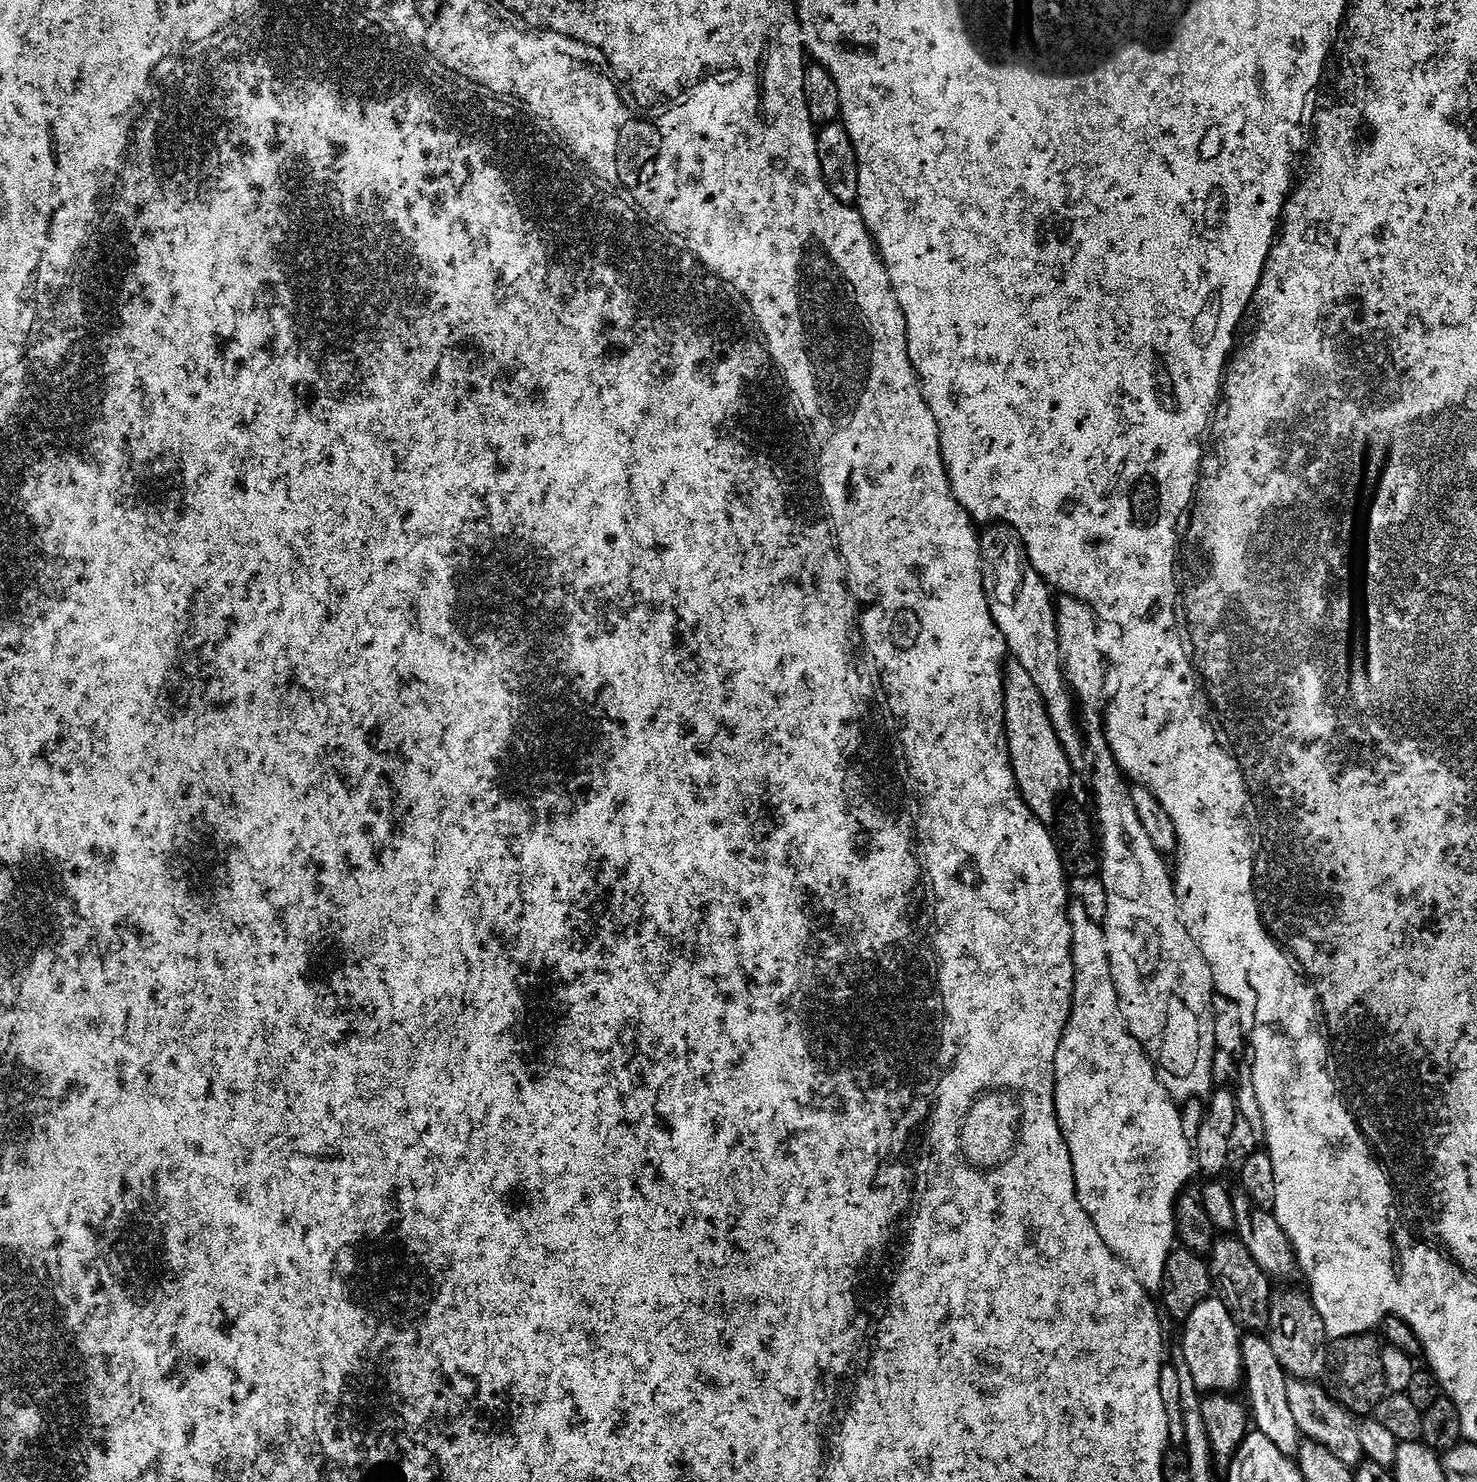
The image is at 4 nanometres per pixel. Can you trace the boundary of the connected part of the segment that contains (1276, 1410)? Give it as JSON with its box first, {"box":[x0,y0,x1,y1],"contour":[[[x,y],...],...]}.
{"box":[1240,1334,1302,1458],"contour":[[[1248,1334],[1240,1341],[1240,1349],[1244,1358],[1244,1374],[1250,1403],[1250,1416],[1254,1421],[1255,1431],[1266,1434],[1282,1454],[1296,1458],[1300,1454],[1302,1437],[1298,1430],[1298,1422],[1294,1420],[1294,1413],[1290,1410],[1290,1394],[1288,1381],[1290,1379],[1284,1367],[1278,1362],[1274,1354],[1274,1346],[1270,1346],[1267,1335]]]}

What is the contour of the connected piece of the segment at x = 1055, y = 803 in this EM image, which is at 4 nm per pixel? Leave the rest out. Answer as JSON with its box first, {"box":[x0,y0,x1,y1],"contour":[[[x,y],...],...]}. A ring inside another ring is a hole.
{"box":[1004,659,1074,825],"contour":[[[1013,659],[1004,666],[1004,732],[1008,736],[1008,760],[1026,806],[1043,824],[1051,825],[1065,799],[1064,791],[1072,784],[1074,765],[1068,761],[1062,742],[1058,742],[1038,685],[1030,679],[1022,662]]]}

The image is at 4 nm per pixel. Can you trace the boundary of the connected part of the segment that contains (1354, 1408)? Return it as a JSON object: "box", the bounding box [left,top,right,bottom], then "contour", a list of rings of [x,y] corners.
{"box":[1326,1334,1389,1418],"contour":[[[1376,1334],[1347,1336],[1341,1340],[1331,1341],[1328,1350],[1326,1387],[1332,1393],[1332,1397],[1357,1418],[1371,1417],[1385,1396],[1389,1395],[1386,1370],[1382,1370],[1384,1349],[1381,1337]]]}

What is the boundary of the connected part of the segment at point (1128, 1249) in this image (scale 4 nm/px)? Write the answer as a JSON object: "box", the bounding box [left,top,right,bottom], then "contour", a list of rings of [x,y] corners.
{"box":[1056,902,1198,1294],"contour":[[[1076,902],[1069,903],[1068,905],[1068,921],[1072,924],[1072,961],[1074,962],[1074,966],[1076,969],[1074,970],[1074,994],[1072,995],[1072,1013],[1070,1014],[1070,1018],[1068,1019],[1068,1025],[1066,1026],[1066,1030],[1064,1031],[1064,1037],[1062,1038],[1062,1042],[1058,1046],[1058,1058],[1056,1059],[1056,1117],[1058,1118],[1058,1122],[1060,1123],[1060,1129],[1062,1130],[1062,1134],[1064,1135],[1064,1141],[1066,1142],[1066,1146],[1070,1150],[1070,1158],[1072,1159],[1072,1165],[1074,1166],[1074,1182],[1076,1183],[1076,1193],[1078,1194],[1078,1198],[1080,1199],[1080,1205],[1082,1206],[1082,1210],[1086,1210],[1086,1214],[1091,1220],[1094,1222],[1094,1226],[1098,1230],[1098,1234],[1102,1238],[1102,1242],[1106,1242],[1106,1246],[1110,1246],[1110,1250],[1119,1260],[1124,1263],[1128,1269],[1136,1277],[1138,1278],[1138,1282],[1143,1288],[1149,1292],[1150,1294],[1156,1294],[1161,1291],[1164,1287],[1164,1275],[1166,1274],[1166,1264],[1170,1262],[1170,1256],[1174,1249],[1178,1244],[1178,1237],[1176,1234],[1176,1209],[1178,1207],[1178,1201],[1185,1191],[1184,1188],[1188,1183],[1192,1180],[1192,1175],[1197,1175],[1198,1169],[1196,1165],[1196,1157],[1194,1155],[1194,1144],[1190,1139],[1190,1132],[1188,1134],[1187,1130],[1184,1129],[1184,1120],[1180,1117],[1180,1112],[1178,1109],[1177,1101],[1173,1100],[1172,1095],[1164,1089],[1162,1086],[1162,1082],[1158,1078],[1158,1074],[1156,1073],[1156,1065],[1151,1056],[1145,1052],[1144,1048],[1138,1043],[1135,1038],[1130,1034],[1130,1030],[1128,1029],[1128,1023],[1124,1020],[1124,1014],[1120,1007],[1120,999],[1118,998],[1118,990],[1114,986],[1114,978],[1112,977],[1112,971],[1110,970],[1110,958],[1108,957],[1108,951],[1106,950],[1106,938],[1104,937],[1104,929],[1101,927],[1099,923],[1096,924],[1094,921],[1088,917],[1088,908],[1084,904],[1076,904]]]}

